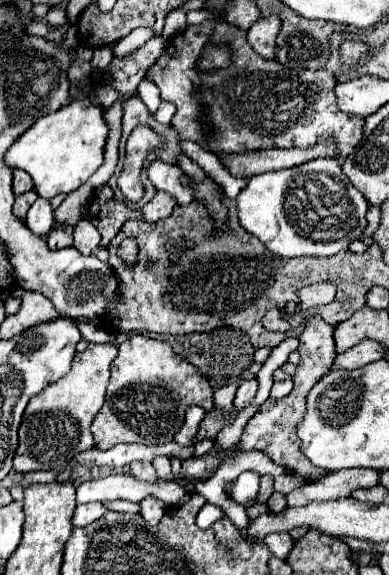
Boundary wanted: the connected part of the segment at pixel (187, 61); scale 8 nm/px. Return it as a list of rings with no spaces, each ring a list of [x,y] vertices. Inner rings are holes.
[[[212,19],[186,27],[184,33],[174,37],[158,63],[148,69],[146,77],[158,85],[162,99],[172,101],[178,107],[172,125],[178,129],[180,137],[194,141],[208,151],[244,153],[270,147],[308,149],[320,139],[336,139],[340,151],[350,155],[358,145],[358,139],[362,139],[364,117],[340,111],[334,95],[335,75],[342,66],[339,47],[346,39],[350,39],[348,33],[332,33],[328,63],[316,71],[294,71],[270,59],[262,59],[248,45],[246,31],[232,27],[226,21]],[[206,43],[230,47],[232,63],[222,69],[200,71],[196,63],[200,61]]]

